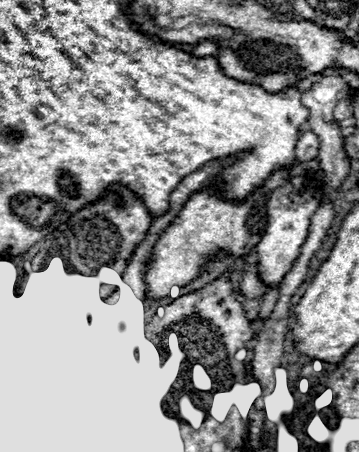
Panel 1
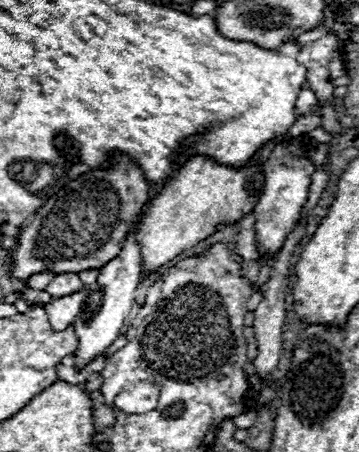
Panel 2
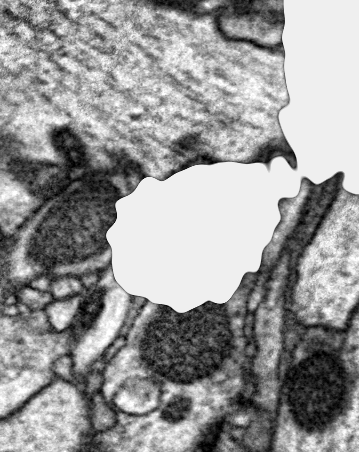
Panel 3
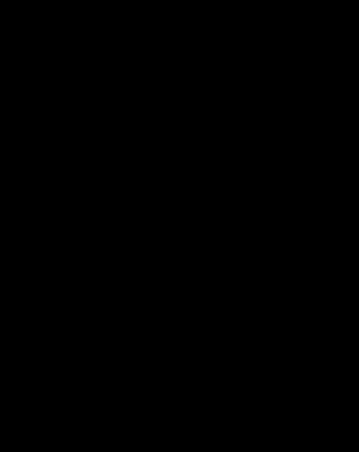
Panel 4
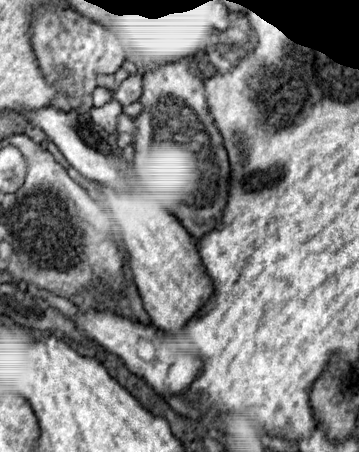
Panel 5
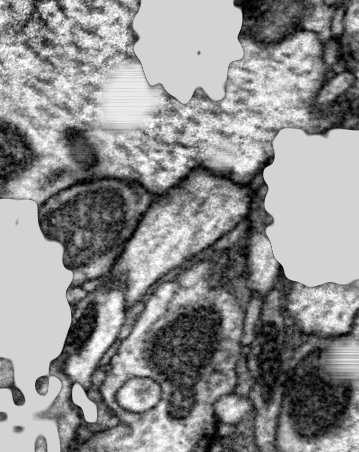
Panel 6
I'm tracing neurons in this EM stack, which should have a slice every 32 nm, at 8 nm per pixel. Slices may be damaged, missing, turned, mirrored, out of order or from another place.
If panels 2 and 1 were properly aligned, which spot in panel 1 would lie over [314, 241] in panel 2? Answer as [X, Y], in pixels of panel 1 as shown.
[315, 282]

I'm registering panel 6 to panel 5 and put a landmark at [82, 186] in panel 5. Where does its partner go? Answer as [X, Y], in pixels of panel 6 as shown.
[134, 319]

